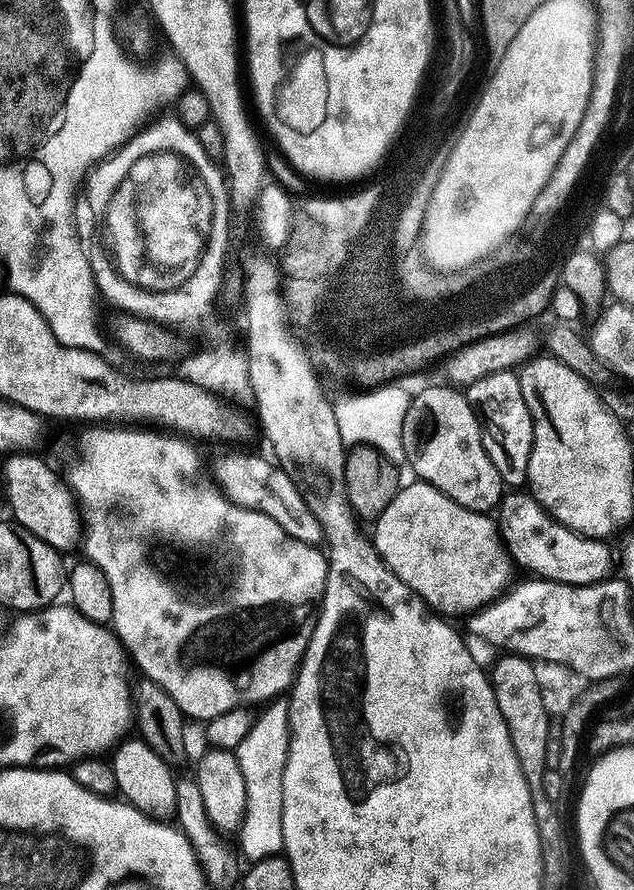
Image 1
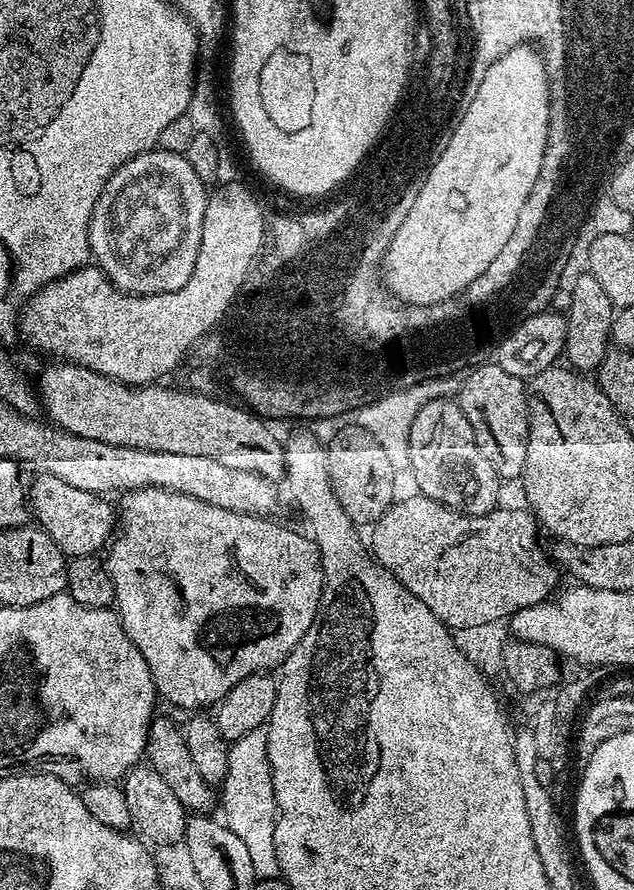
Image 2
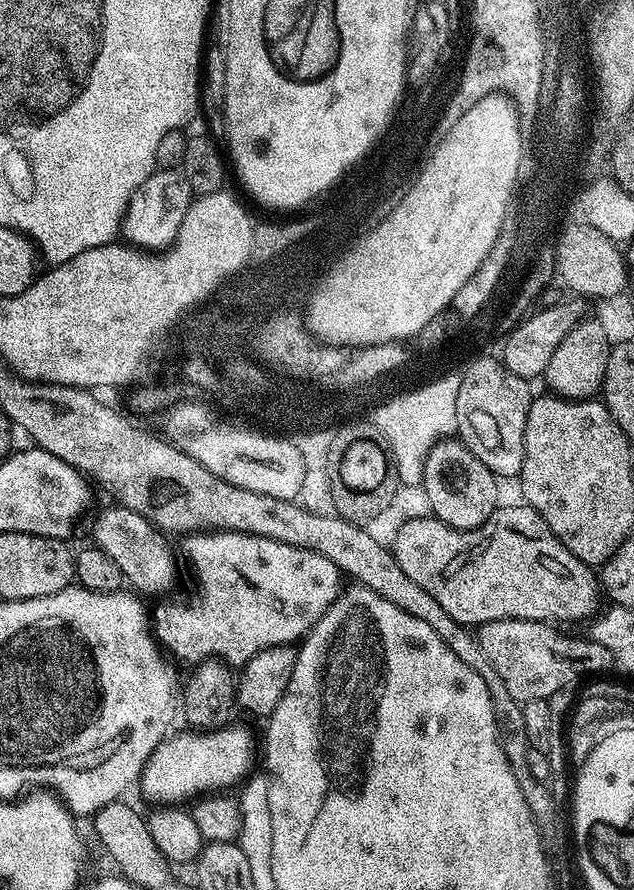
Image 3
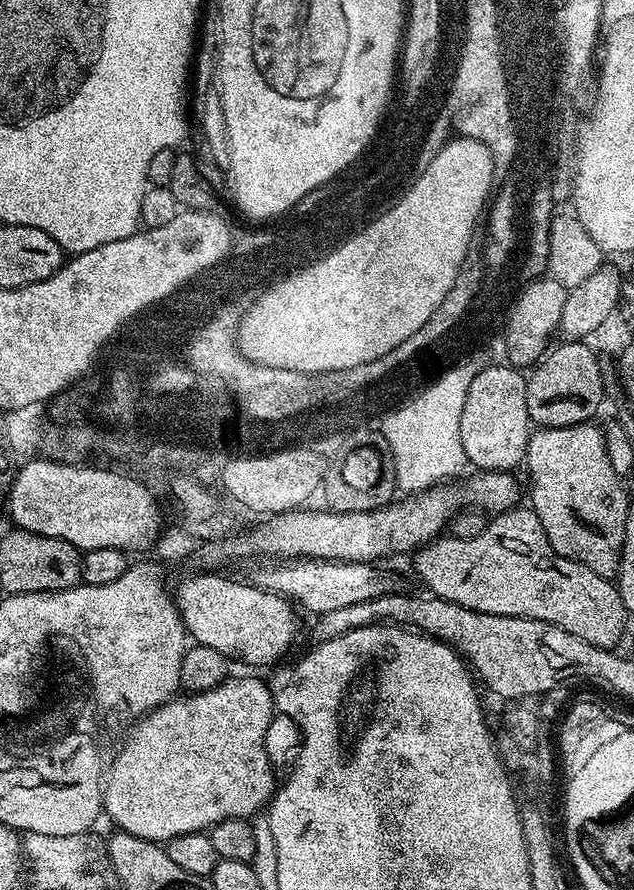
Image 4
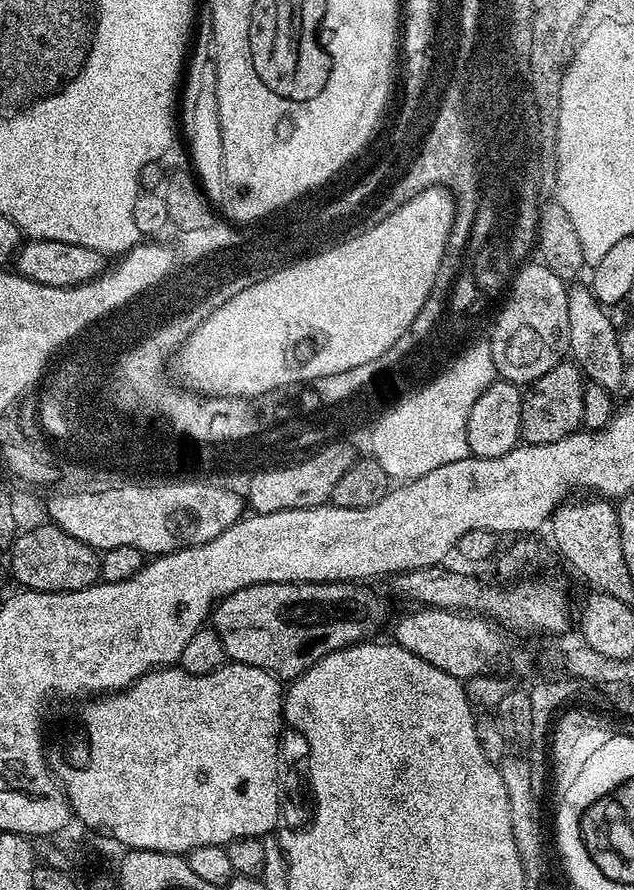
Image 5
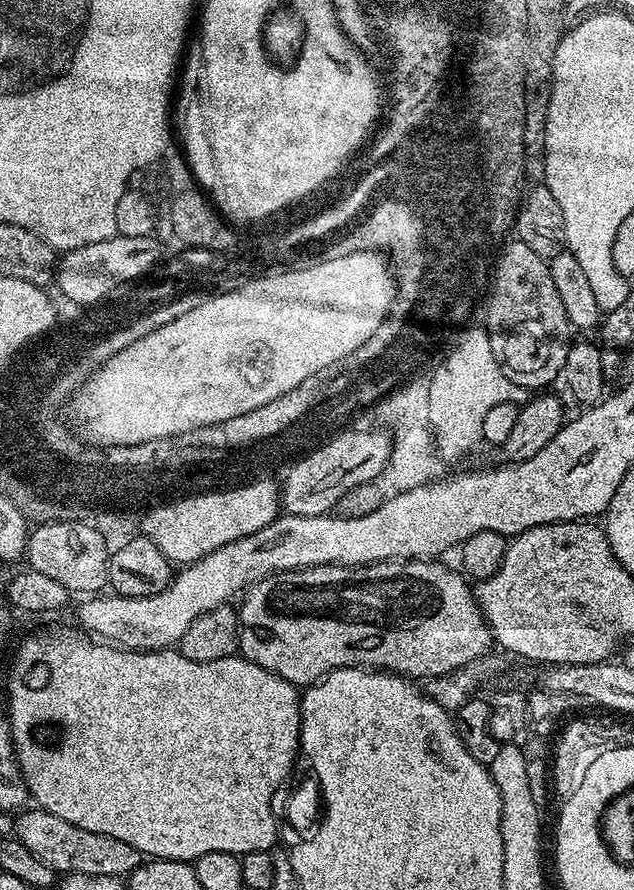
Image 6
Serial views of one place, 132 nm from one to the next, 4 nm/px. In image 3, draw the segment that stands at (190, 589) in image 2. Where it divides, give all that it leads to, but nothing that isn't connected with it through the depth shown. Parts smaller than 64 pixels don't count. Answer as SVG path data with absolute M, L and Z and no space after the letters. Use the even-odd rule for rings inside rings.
M206 532L189 535L187 540L188 560L192 563L192 568L196 571L197 578L200 579L200 601L197 604L188 606L184 604L164 604L157 612L154 612L154 634L156 638L173 657L176 655L180 660L199 662L209 658L219 658L229 666L242 666L250 658L254 658L254 654L258 654L270 646L296 644L297 641L311 632L313 624L317 624L322 618L322 614L326 614L326 610L330 605L340 597L342 591L342 583L340 584L342 573L340 568L334 566L334 562L330 562L330 558L322 558L322 554L317 552L311 552L305 548L290 546L289 544L279 544L265 536L251 536L248 532Z

